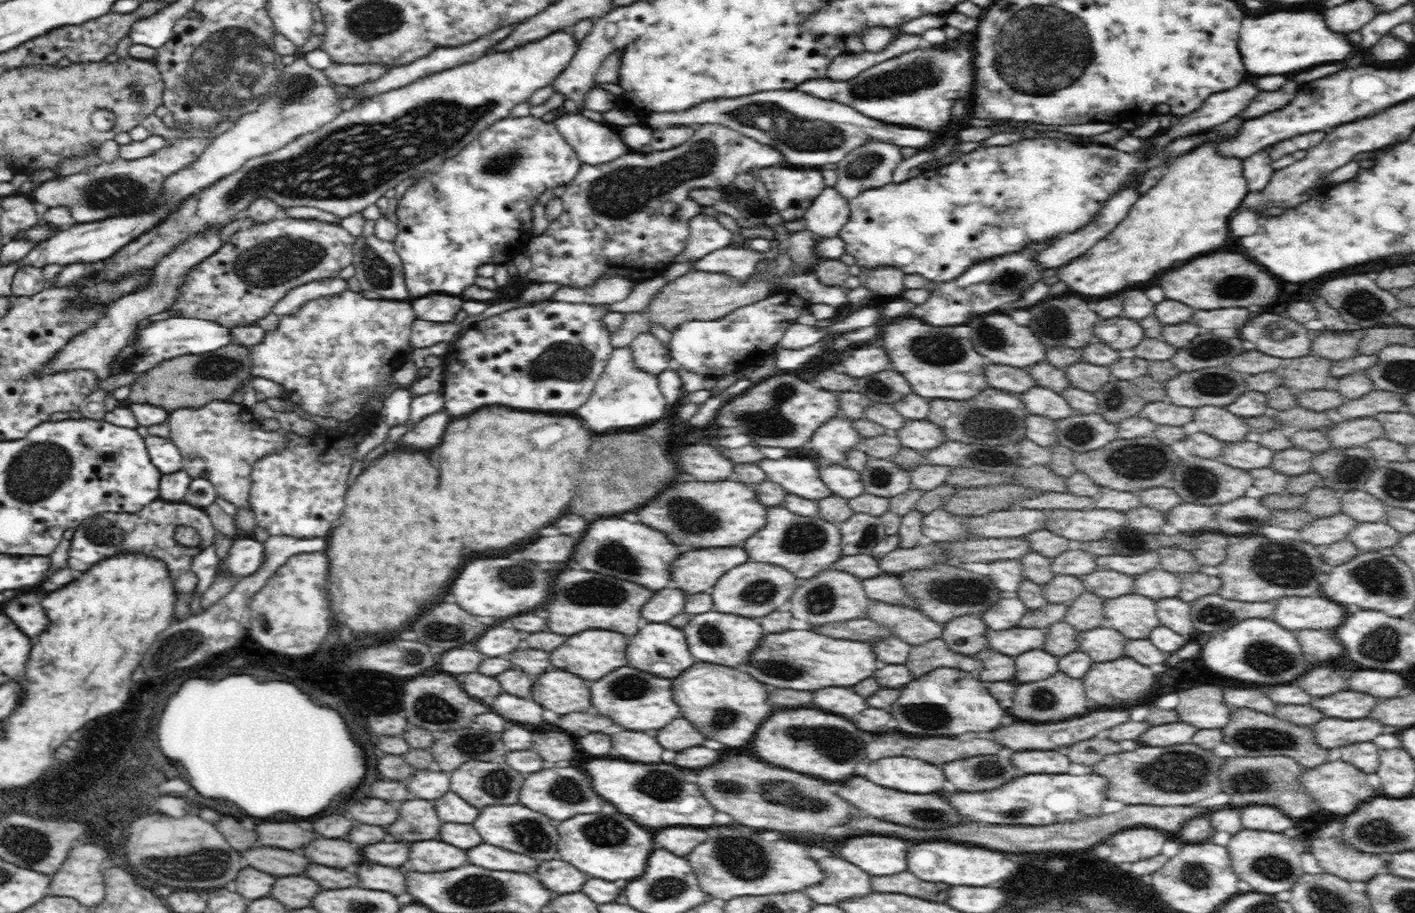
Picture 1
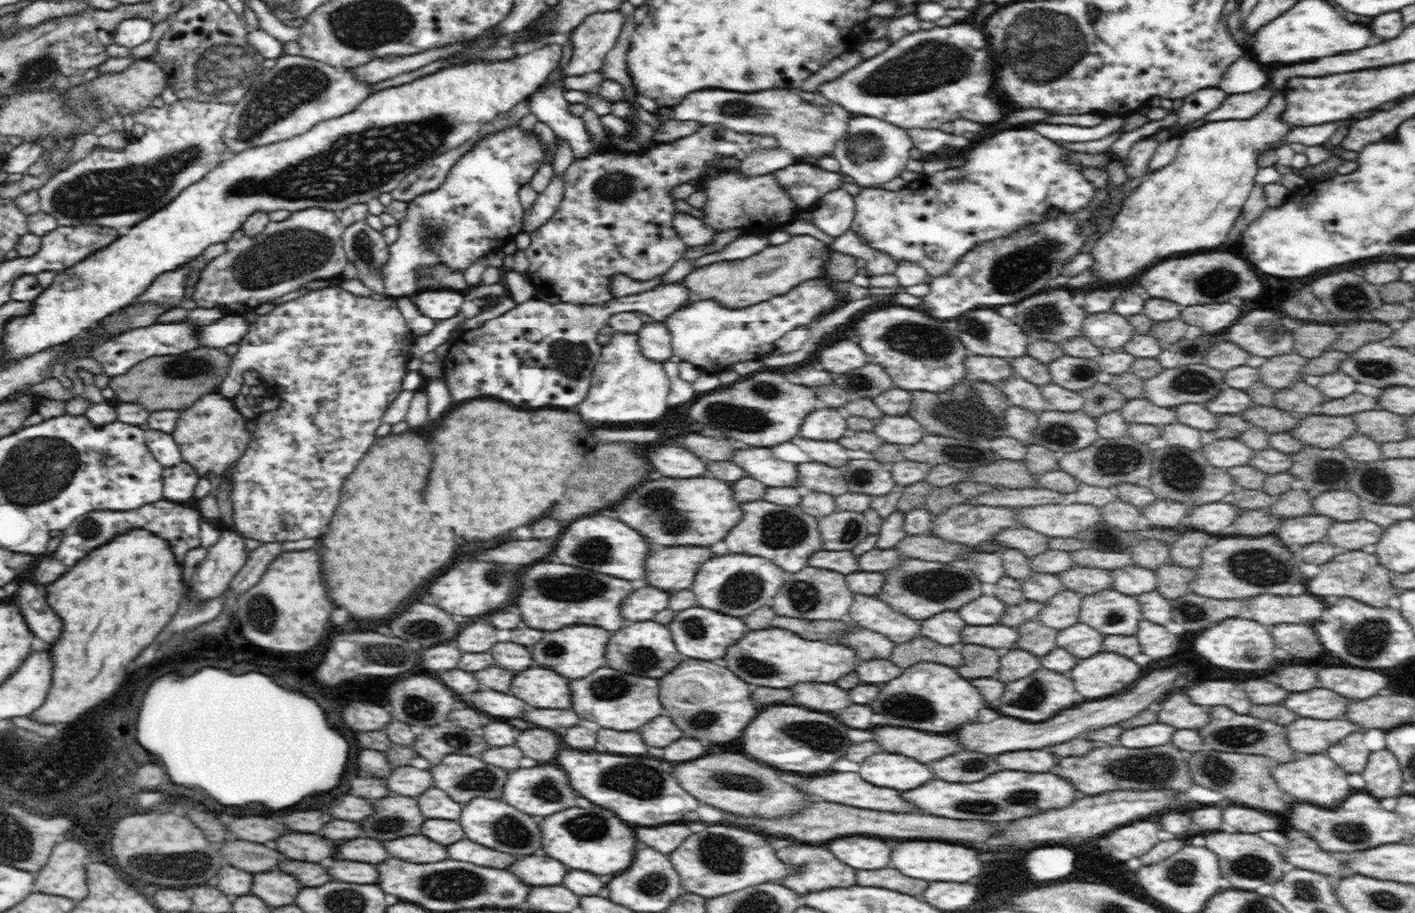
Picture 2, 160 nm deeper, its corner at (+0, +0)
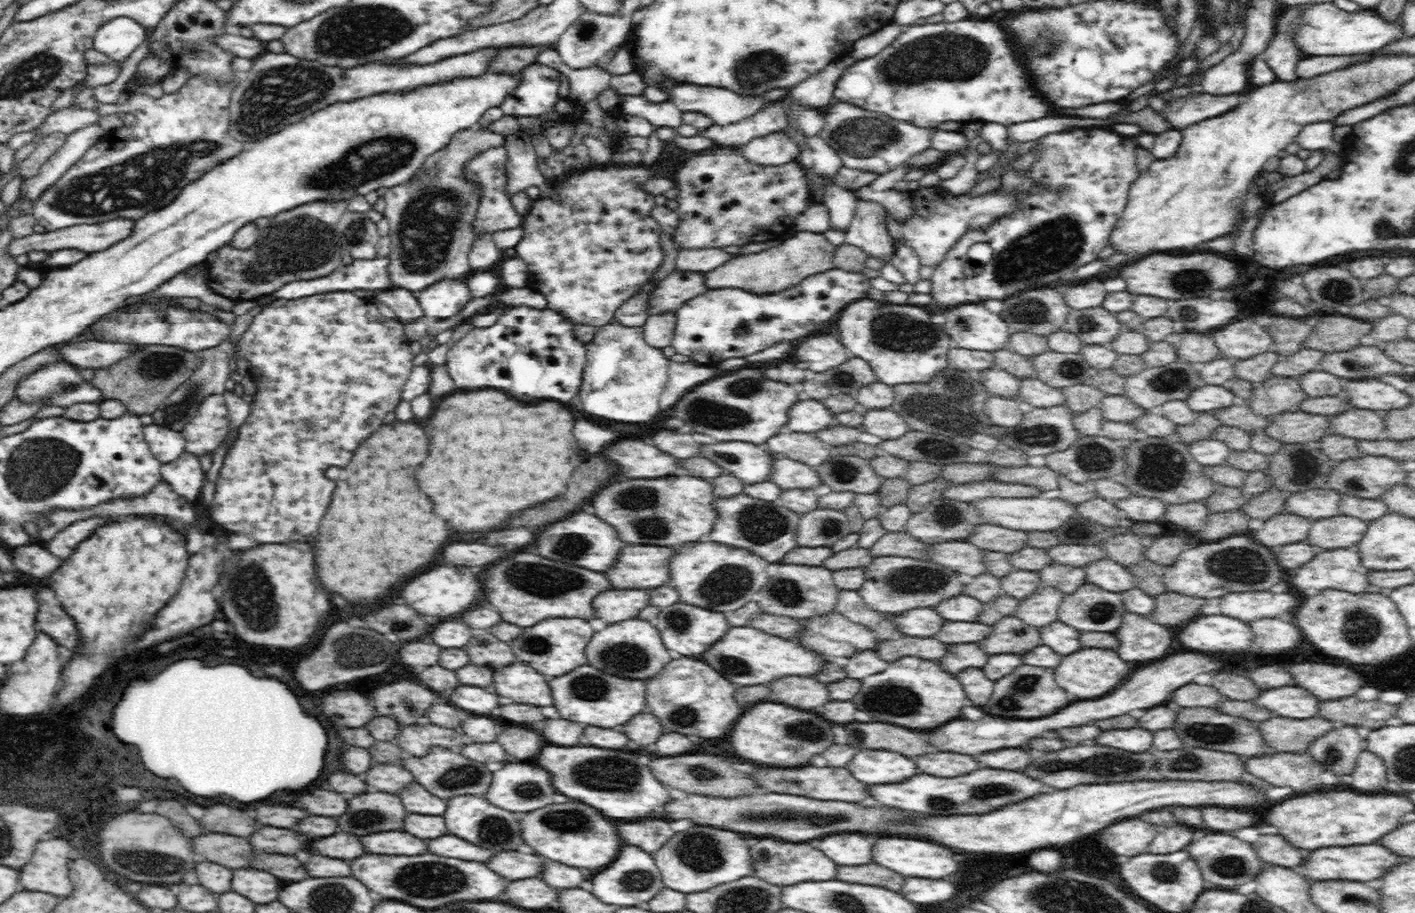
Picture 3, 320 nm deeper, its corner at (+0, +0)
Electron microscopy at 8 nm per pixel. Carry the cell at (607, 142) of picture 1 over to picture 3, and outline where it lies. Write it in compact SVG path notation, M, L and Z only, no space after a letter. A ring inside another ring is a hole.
M534 63L521 70L524 82L516 88L514 96L508 96L500 107L501 115L516 117L550 116L557 111L561 96L558 94L562 73L558 69Z

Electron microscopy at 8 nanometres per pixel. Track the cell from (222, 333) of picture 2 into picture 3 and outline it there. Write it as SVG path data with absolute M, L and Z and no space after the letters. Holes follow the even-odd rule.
M142 304L136 312L125 312L125 309L120 308L108 316L102 316L86 331L94 331L96 338L104 341L176 346L190 351L202 351L218 346L230 334L231 328L230 324L201 310L188 310L165 304L152 308Z

